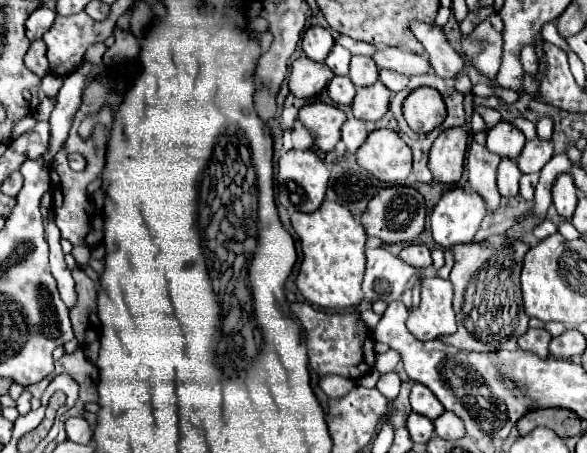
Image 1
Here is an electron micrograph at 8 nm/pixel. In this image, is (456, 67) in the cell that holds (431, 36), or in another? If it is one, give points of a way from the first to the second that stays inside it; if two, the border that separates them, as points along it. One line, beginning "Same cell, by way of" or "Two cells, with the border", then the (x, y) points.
Same cell, by way of (438, 54)

